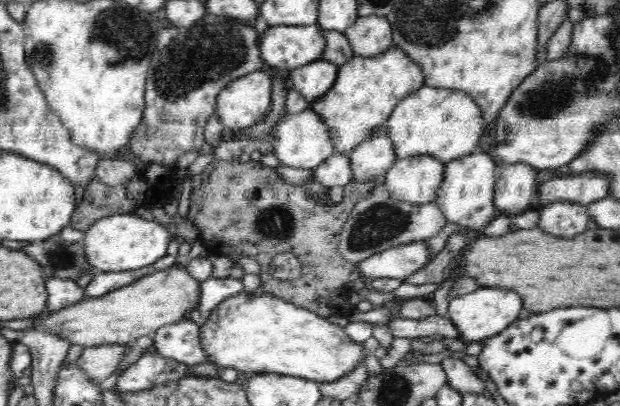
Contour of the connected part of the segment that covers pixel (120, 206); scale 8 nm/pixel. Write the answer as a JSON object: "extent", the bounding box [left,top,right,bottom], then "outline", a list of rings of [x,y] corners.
{"extent":[70,177,139,232],"outline":[[[96,177],[86,185],[84,197],[78,206],[78,211],[74,210],[70,227],[78,232],[85,232],[95,221],[102,219],[103,216],[116,215],[119,212],[127,214],[139,212],[138,207],[128,196],[127,187],[125,185],[106,185]]]}

